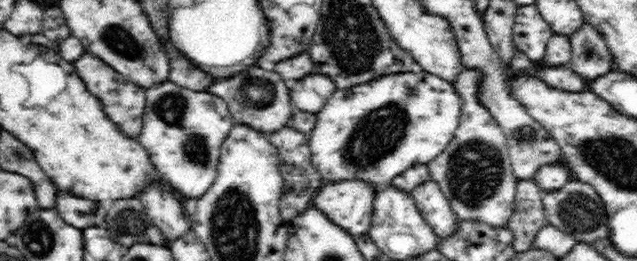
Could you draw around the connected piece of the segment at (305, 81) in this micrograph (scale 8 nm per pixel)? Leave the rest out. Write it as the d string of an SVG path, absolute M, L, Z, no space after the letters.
M316 72L297 80L288 79L286 85L290 88L290 99L295 111L310 114L318 114L326 99L332 97L337 90L332 78Z

